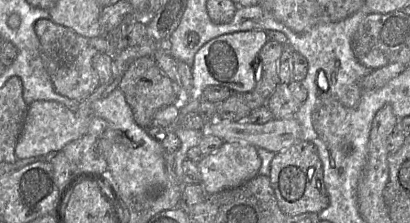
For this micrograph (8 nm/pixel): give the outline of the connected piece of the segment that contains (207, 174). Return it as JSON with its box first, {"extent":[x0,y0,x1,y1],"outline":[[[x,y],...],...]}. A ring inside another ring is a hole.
{"extent":[197,142,261,195],"outline":[[[224,142],[218,151],[197,163],[197,167],[201,184],[212,195],[240,186],[259,175],[261,159],[253,145]]]}

